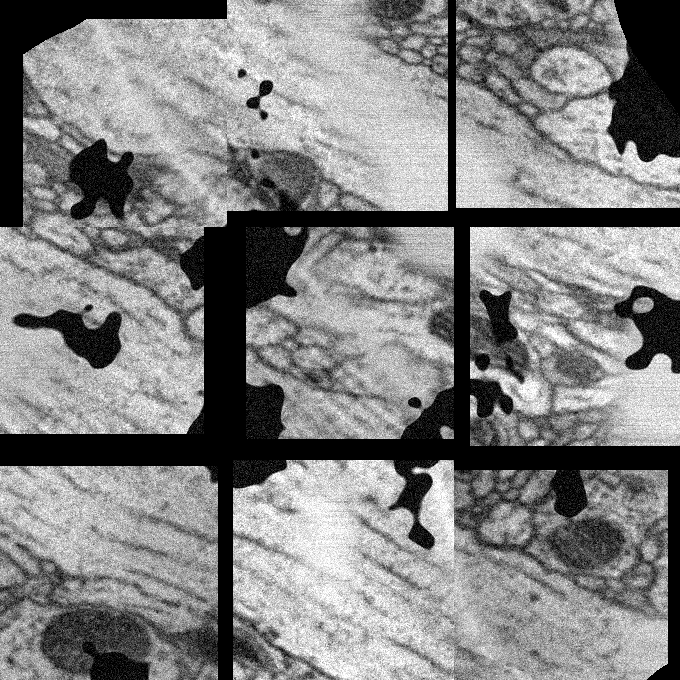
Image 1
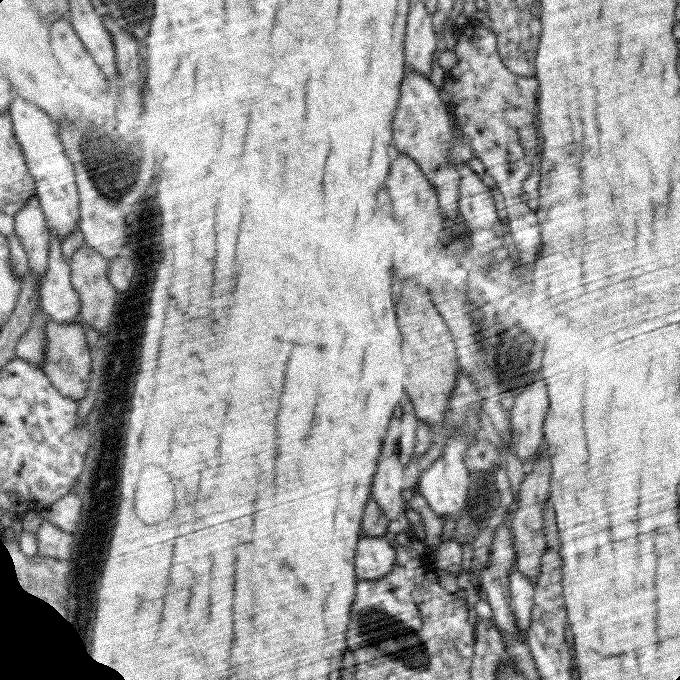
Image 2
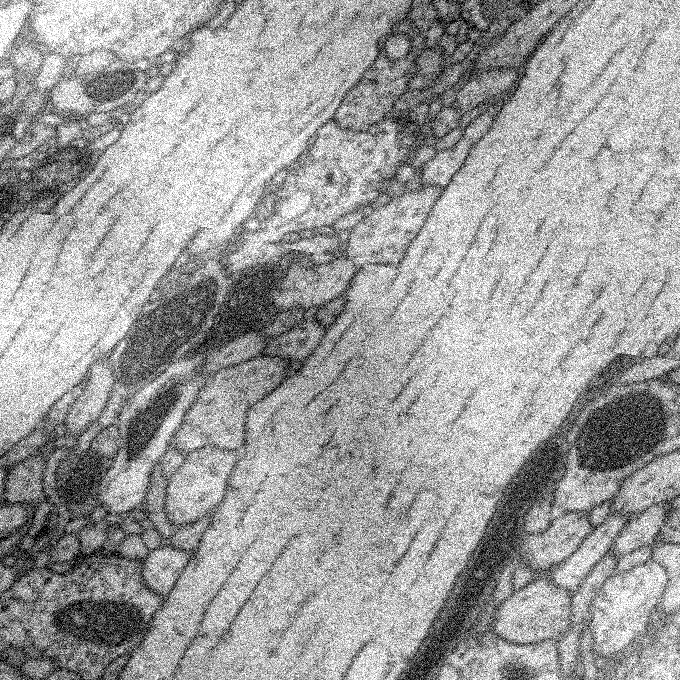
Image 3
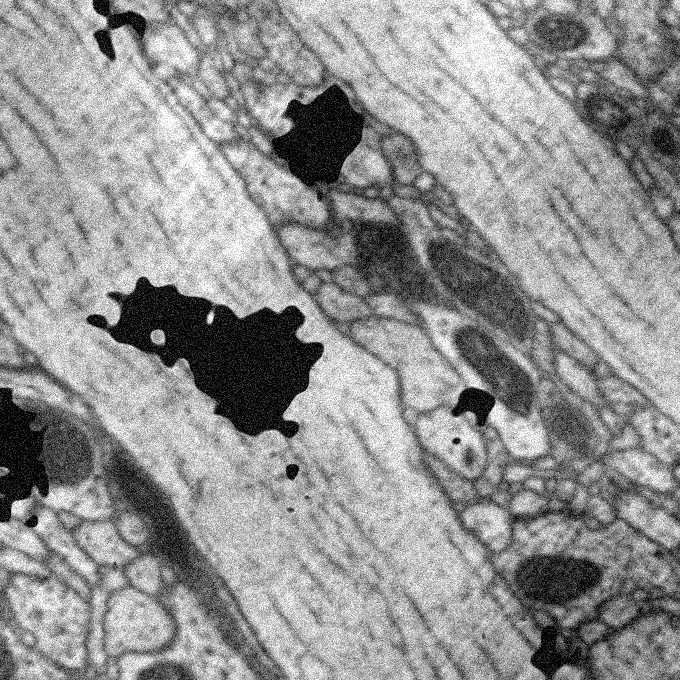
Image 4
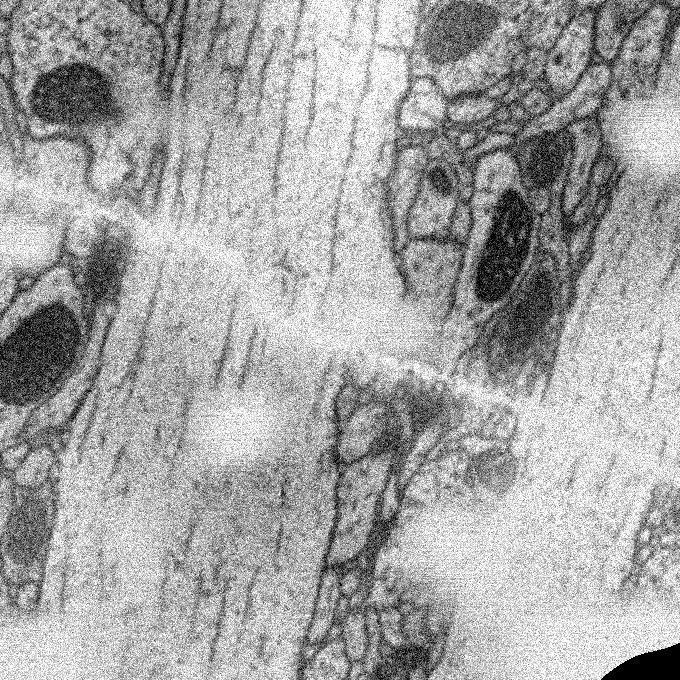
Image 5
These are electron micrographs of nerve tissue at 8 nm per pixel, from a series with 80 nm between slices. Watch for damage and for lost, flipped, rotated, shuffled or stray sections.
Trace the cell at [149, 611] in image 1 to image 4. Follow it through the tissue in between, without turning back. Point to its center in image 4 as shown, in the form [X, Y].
[34, 385]

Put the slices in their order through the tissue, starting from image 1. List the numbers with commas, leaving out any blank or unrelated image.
1, 5, 4, 3, 2

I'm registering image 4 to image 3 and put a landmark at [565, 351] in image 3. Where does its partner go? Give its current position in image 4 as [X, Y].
[96, 362]

